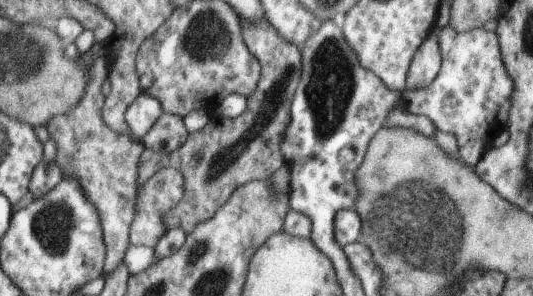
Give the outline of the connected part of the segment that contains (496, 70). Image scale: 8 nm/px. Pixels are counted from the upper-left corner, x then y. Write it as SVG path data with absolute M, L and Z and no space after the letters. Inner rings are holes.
M443 27L439 31L439 49L441 49L441 67L431 85L421 89L405 89L402 92L404 107L409 113L431 119L441 131L453 133L458 141L458 155L466 166L474 168L490 150L499 132L508 128L508 115L512 109L512 95L516 82L508 76L504 59L500 53L499 35L496 31L473 28L458 32L453 27Z

